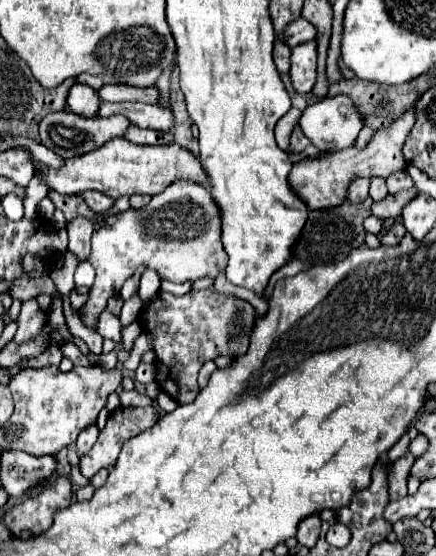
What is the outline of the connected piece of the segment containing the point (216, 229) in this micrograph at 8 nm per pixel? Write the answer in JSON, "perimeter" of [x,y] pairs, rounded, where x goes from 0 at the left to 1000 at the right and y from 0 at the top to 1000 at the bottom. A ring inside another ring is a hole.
{"perimeter":[[[397,326],[374,347],[351,351],[342,369],[333,369],[319,379],[287,379],[273,387],[255,387],[241,394],[241,405],[213,419],[213,451],[204,462],[204,473],[213,477],[222,498],[218,509],[204,523],[204,541],[190,549],[186,574],[195,585],[218,588],[222,567],[241,556],[245,538],[259,531],[273,531],[273,520],[282,509],[310,491],[319,477],[346,480],[365,491],[369,502],[388,502],[401,509],[424,509],[424,505],[452,505],[461,498],[498,498],[502,487],[516,484],[521,477],[521,455],[507,437],[507,390],[502,390],[502,372],[493,369],[484,347],[475,336],[452,333],[447,326]]]}

